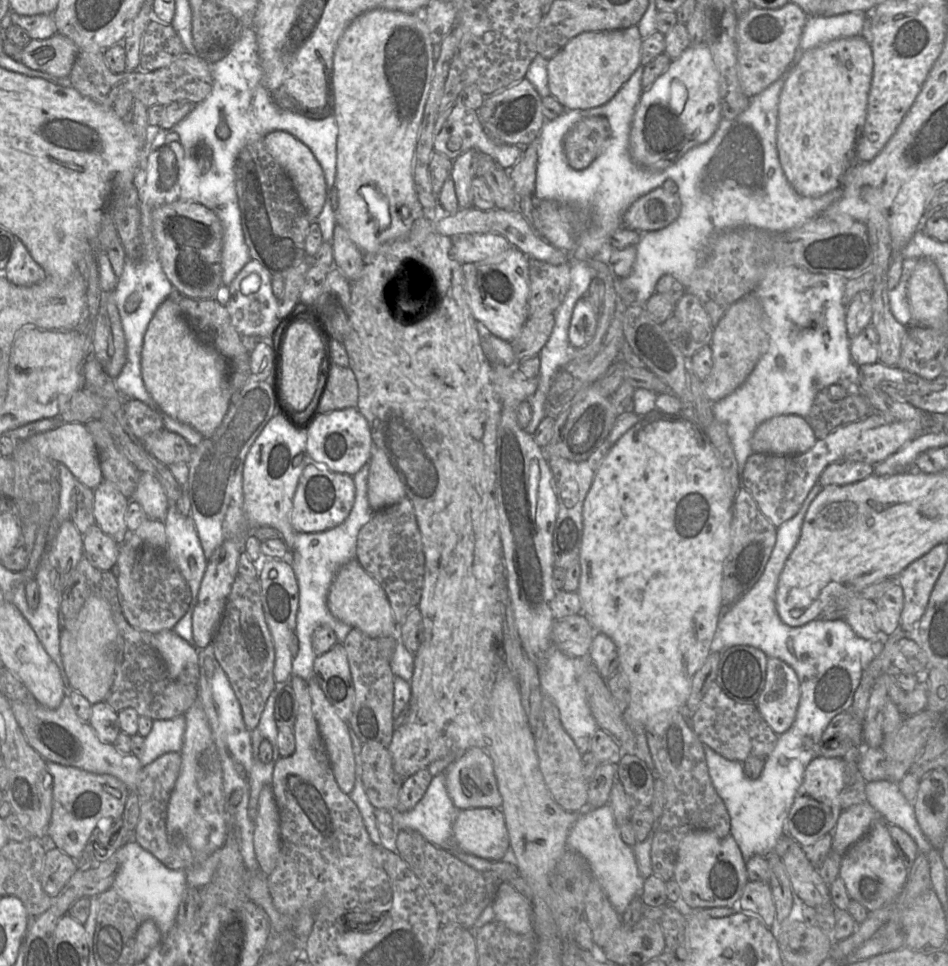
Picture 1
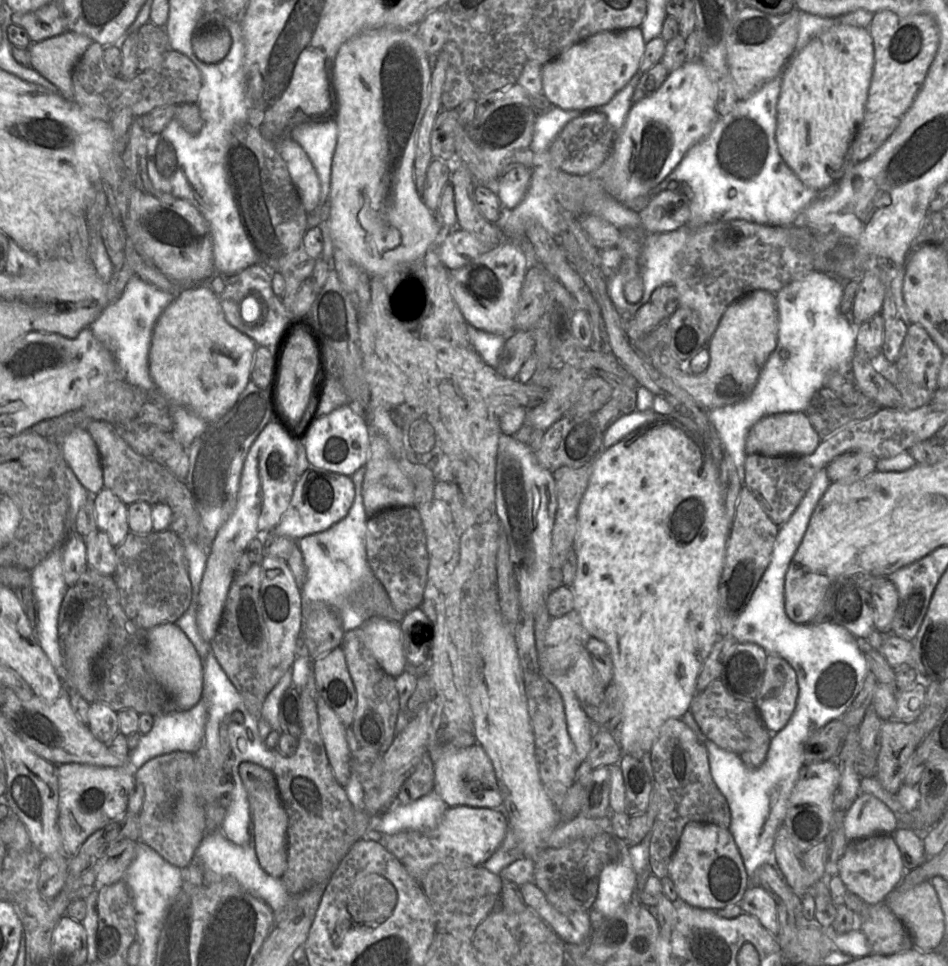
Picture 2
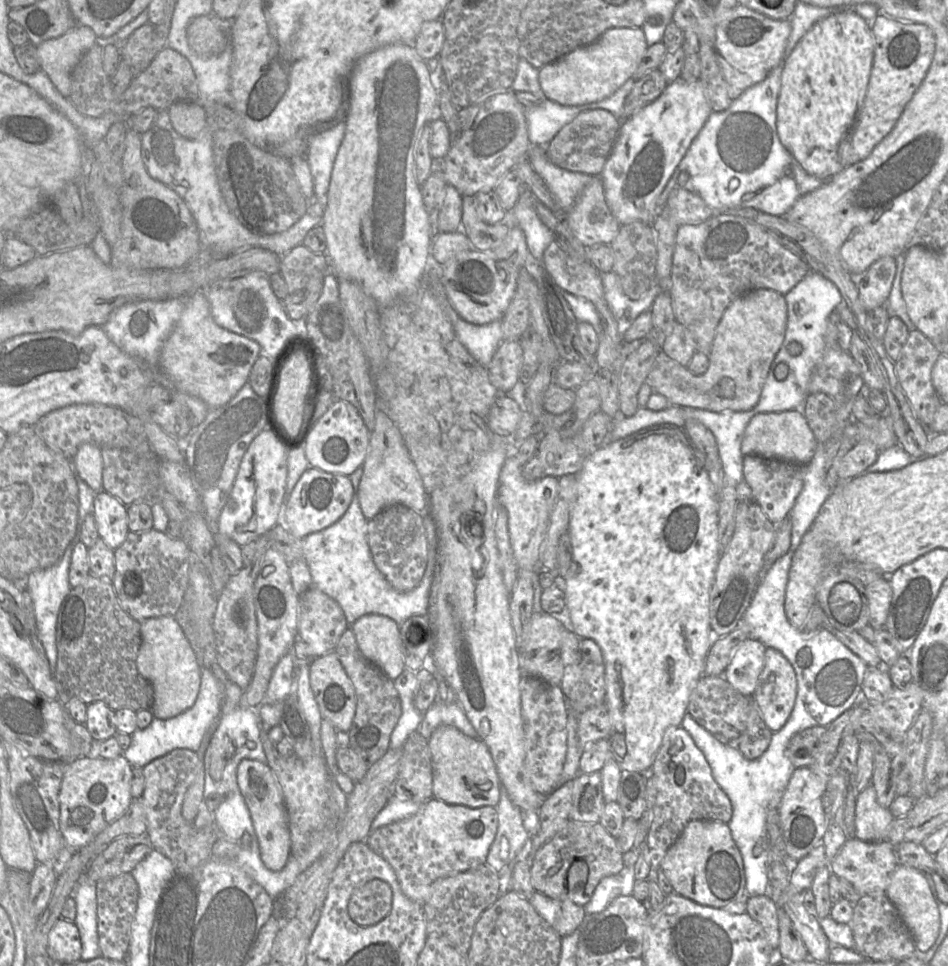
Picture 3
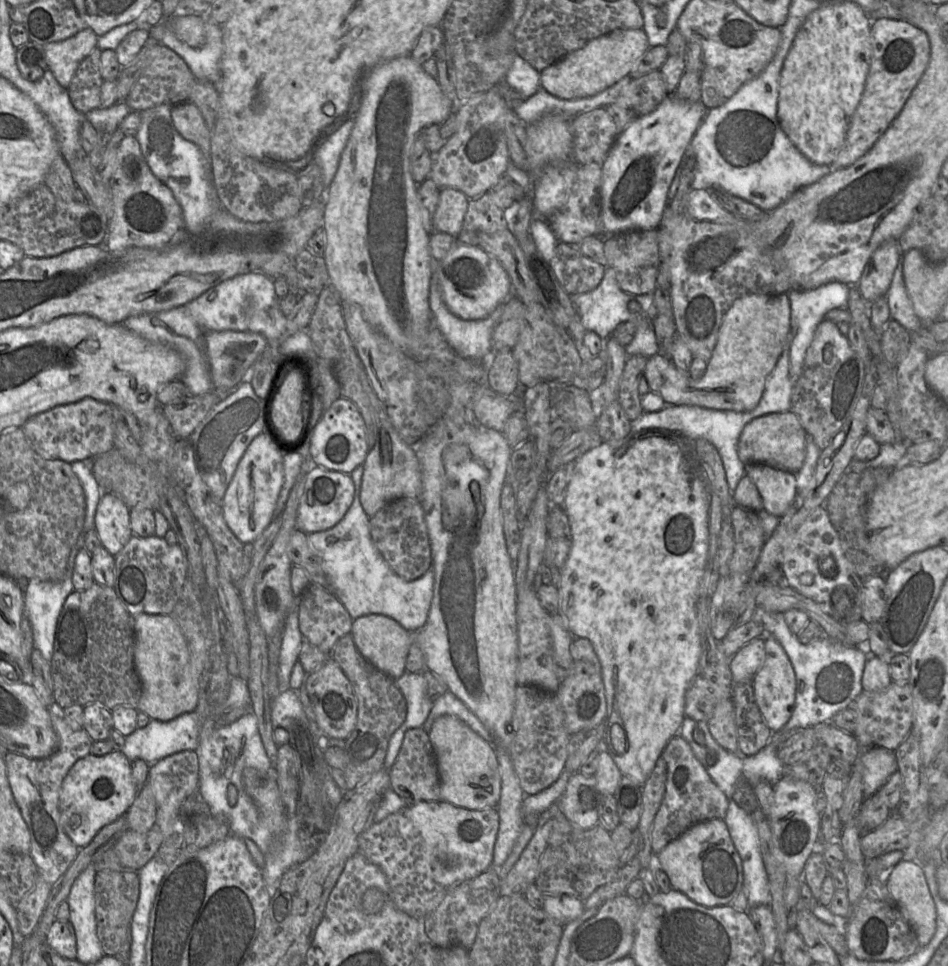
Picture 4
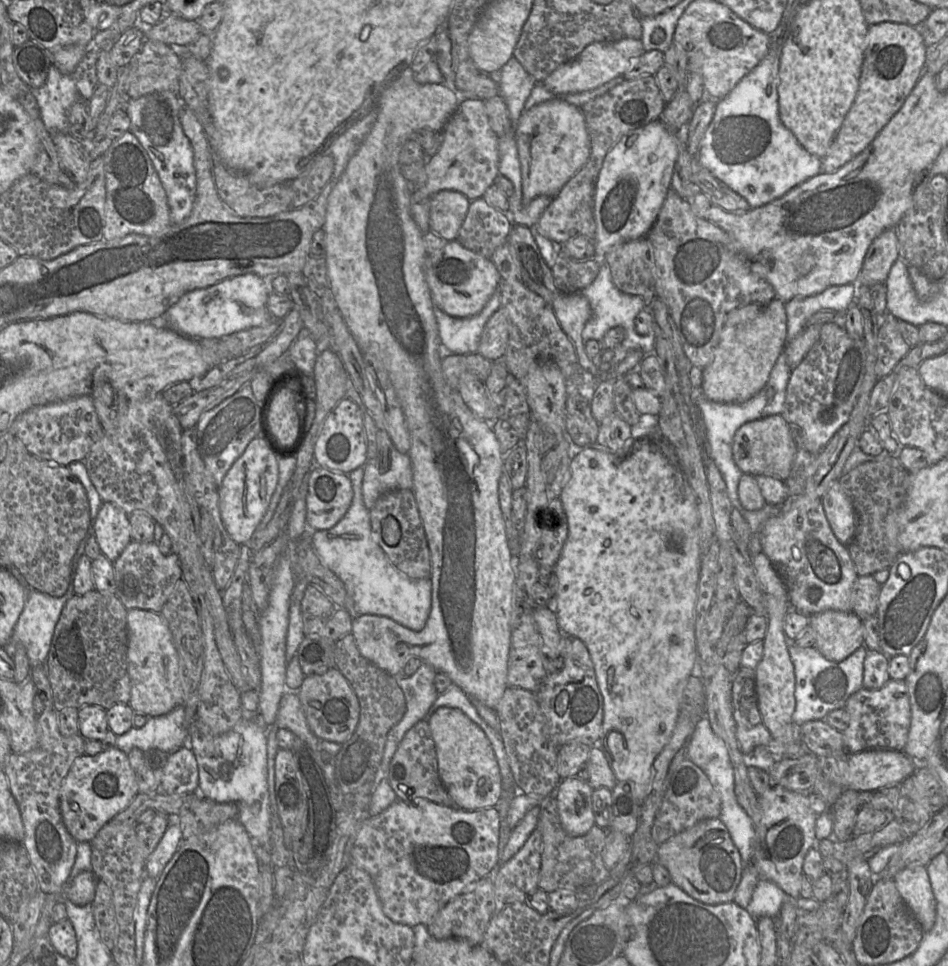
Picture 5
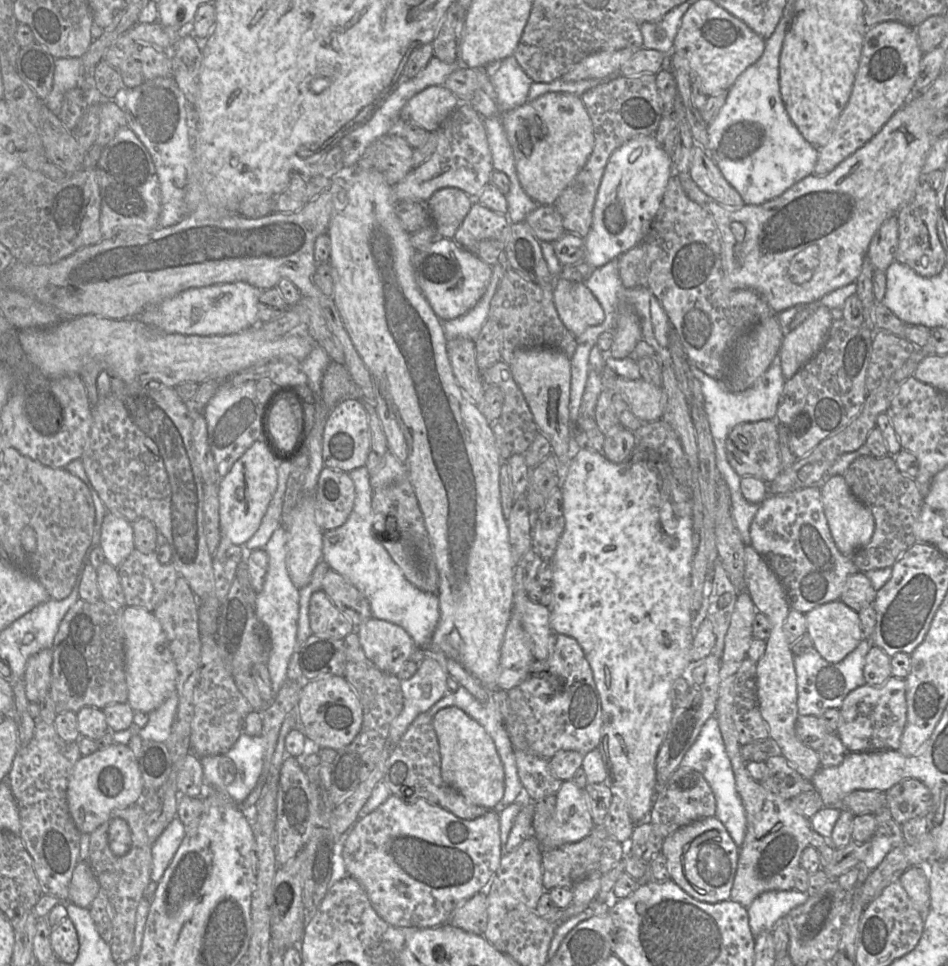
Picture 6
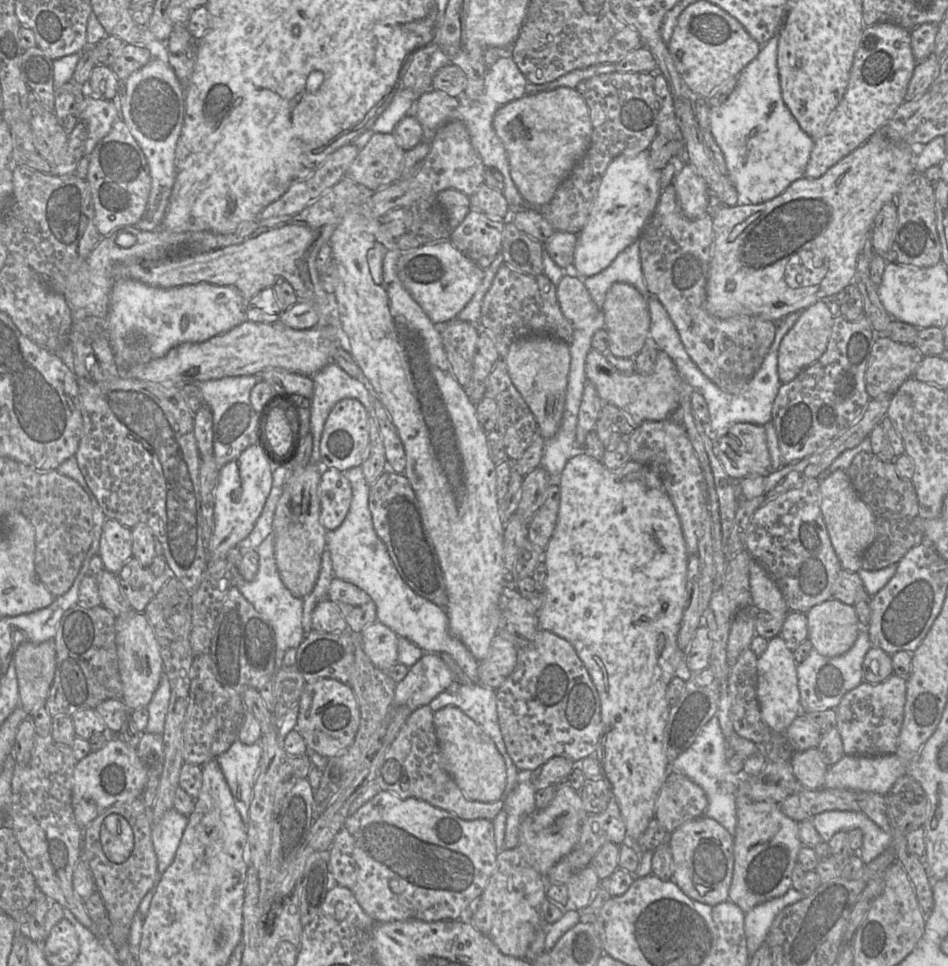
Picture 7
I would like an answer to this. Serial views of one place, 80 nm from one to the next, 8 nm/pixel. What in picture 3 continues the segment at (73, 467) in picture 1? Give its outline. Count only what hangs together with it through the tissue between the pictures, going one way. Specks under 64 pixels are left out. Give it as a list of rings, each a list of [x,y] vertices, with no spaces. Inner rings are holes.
[[[82,444],[75,456],[74,462],[78,475],[95,492],[102,491],[103,459],[101,449],[95,444]]]

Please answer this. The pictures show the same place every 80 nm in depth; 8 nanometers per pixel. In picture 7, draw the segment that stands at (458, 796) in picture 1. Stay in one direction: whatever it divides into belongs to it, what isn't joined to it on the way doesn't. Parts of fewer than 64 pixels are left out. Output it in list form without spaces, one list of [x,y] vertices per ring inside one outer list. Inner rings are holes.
[[[447,706],[434,713],[434,726],[442,762],[464,795],[473,801],[492,803],[502,799],[506,786],[505,761],[492,739],[462,710]]]

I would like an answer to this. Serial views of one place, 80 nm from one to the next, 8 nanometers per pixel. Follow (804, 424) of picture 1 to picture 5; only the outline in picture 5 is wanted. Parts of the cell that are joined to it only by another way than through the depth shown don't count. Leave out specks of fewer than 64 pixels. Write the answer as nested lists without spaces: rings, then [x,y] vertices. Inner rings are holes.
[[[781,414],[746,422],[736,431],[732,444],[733,459],[742,473],[765,475],[782,481],[790,475],[796,451],[792,426]]]

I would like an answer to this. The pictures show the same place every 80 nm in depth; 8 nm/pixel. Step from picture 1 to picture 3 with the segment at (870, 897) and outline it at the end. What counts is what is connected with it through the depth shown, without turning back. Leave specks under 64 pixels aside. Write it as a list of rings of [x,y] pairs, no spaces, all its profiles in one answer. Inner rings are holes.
[[[848,838],[841,850],[829,863],[831,874],[846,879],[860,894],[867,894],[873,890],[886,891],[891,876],[898,866],[895,847],[888,841],[863,841]]]

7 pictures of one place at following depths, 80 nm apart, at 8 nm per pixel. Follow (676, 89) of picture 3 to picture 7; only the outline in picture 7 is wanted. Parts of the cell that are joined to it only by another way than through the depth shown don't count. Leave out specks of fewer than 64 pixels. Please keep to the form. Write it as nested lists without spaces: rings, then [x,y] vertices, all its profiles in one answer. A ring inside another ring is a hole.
[[[648,150],[634,157],[619,156],[607,167],[592,203],[588,221],[577,235],[573,264],[564,273],[581,279],[607,268],[629,245],[638,240],[650,221],[661,195],[661,171],[655,170]]]

